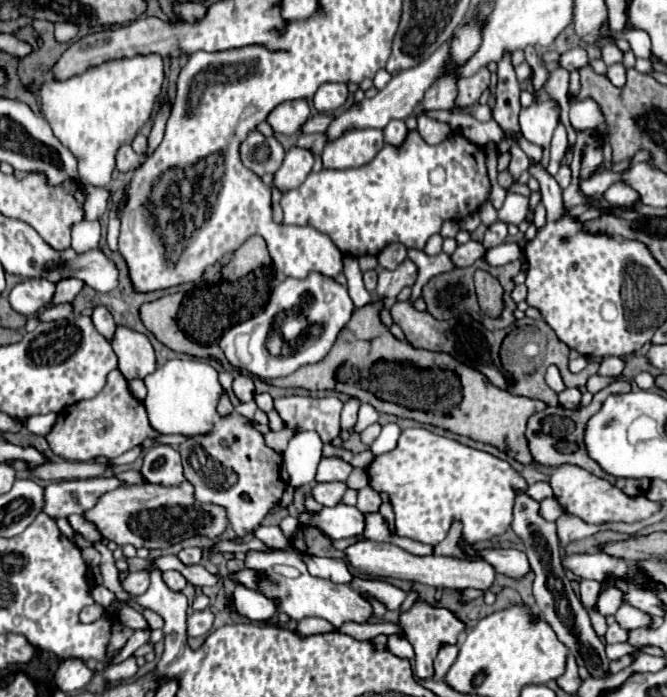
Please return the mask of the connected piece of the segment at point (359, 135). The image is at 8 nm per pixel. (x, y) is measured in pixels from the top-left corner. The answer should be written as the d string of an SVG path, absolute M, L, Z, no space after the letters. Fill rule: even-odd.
M347 129L339 141L329 141L323 149L325 169L351 169L369 163L385 145L381 129Z

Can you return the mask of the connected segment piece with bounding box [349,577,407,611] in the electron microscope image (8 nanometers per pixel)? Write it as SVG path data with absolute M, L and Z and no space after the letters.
M353 577L349 581L349 585L359 591L359 593L367 593L369 597L377 599L379 603L383 603L387 609L391 611L397 611L401 607L401 603L405 601L407 593L395 585L391 585L389 581L383 581L383 579L363 579L363 577Z

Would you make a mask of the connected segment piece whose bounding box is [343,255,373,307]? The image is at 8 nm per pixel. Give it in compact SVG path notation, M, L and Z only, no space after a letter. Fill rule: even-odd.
M347 255L347 257L343 259L343 273L345 273L345 277L347 277L347 289L349 289L349 293L351 293L351 299L353 299L353 303L355 303L357 307L373 301L373 295L367 293L367 289L365 289L365 285L363 285L363 273L361 273L359 263L357 263L355 257L349 257L349 255Z

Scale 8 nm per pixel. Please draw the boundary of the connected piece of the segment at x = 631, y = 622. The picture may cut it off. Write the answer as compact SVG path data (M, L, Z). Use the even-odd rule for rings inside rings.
M621 605L619 611L615 613L615 621L623 627L623 629L635 629L635 627L649 627L649 615L631 607L631 605Z

